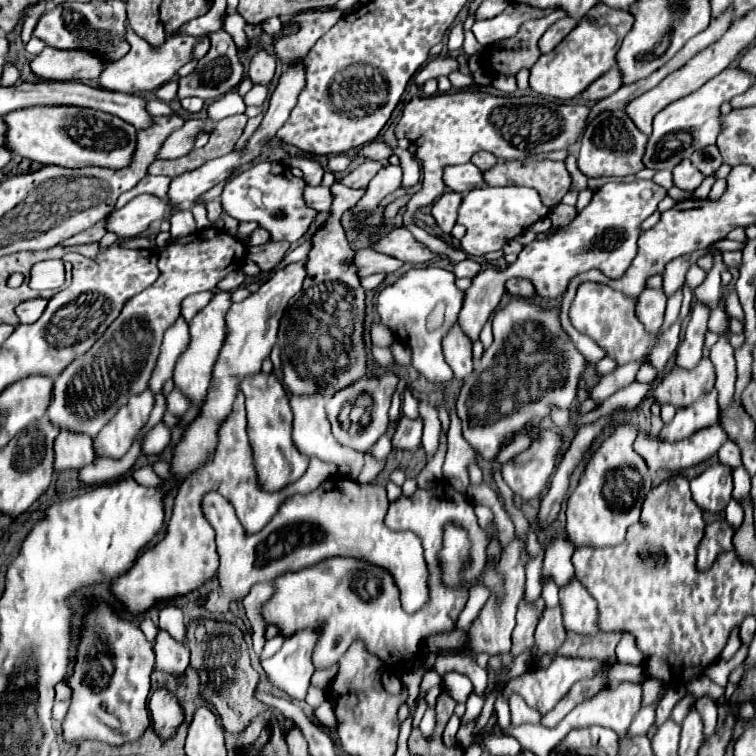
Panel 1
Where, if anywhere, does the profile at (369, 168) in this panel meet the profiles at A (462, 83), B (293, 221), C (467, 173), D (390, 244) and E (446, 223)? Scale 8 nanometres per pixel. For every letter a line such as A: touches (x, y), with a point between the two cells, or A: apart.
A: apart
B: apart
C: apart
D: apart
E: apart

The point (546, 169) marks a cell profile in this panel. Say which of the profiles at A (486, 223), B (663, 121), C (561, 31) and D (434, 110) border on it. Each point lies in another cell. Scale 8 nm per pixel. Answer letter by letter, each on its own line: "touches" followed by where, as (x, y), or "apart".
A: touches (523, 186)
B: apart
C: apart
D: touches (516, 160)

